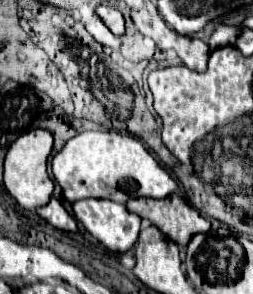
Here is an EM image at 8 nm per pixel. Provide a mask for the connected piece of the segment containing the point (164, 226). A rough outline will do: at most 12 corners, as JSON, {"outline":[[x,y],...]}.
{"outline":[[180,194],[136,198],[126,208],[148,218],[166,238],[186,246],[208,232]]}

